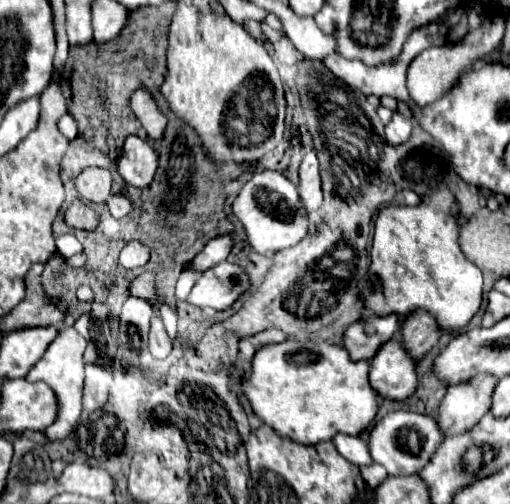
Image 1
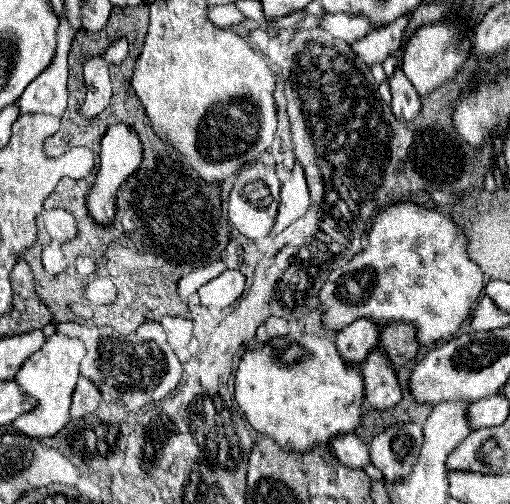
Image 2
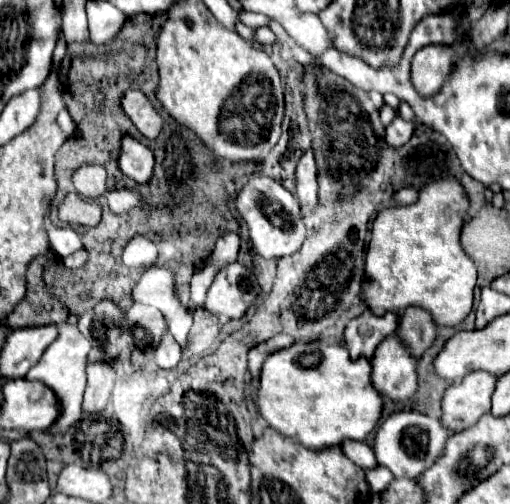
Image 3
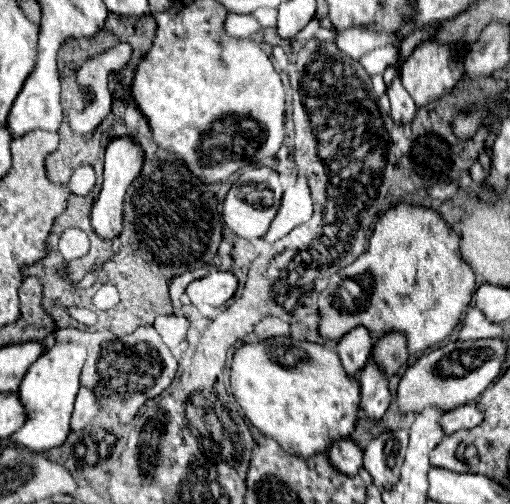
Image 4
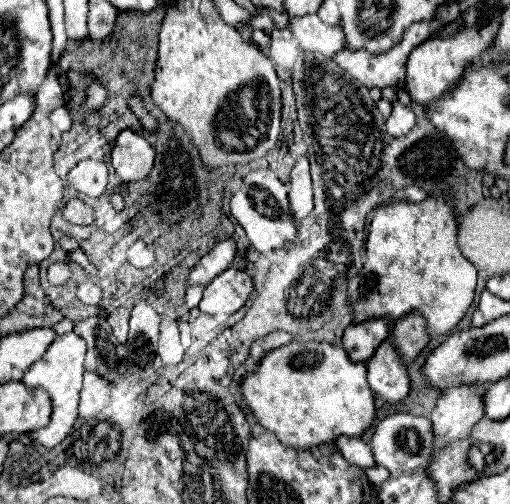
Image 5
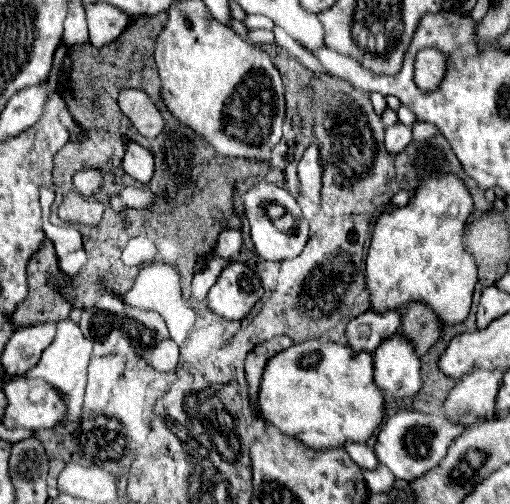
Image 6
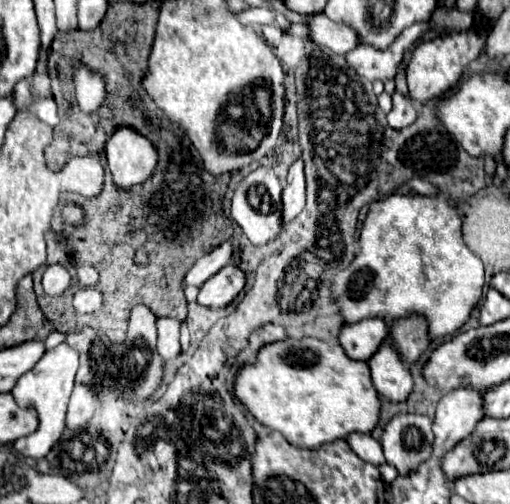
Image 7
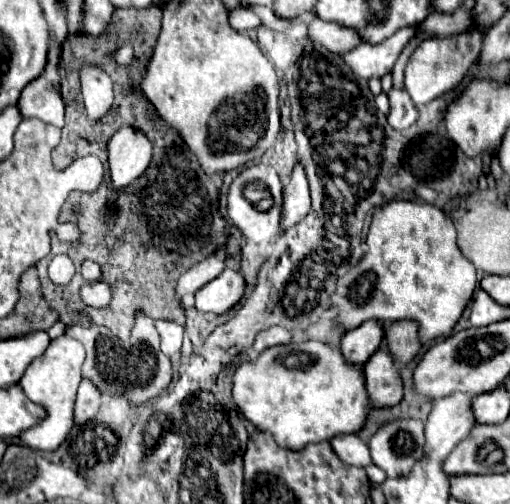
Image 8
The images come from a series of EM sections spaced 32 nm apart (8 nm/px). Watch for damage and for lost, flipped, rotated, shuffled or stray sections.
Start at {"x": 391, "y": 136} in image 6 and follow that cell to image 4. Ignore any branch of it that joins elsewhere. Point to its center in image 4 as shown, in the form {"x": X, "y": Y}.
{"x": 404, "y": 109}

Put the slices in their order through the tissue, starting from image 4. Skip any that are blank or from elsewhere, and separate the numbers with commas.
4, 2, 8, 7, 5, 1, 3, 6

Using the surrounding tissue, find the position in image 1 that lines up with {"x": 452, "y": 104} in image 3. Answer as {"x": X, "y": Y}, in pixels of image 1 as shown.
{"x": 449, "y": 111}

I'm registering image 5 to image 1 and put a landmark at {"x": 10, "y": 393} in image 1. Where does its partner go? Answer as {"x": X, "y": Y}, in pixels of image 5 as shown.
{"x": 8, "y": 394}

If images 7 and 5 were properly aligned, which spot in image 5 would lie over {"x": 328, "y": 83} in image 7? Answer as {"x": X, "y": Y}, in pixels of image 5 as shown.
{"x": 323, "y": 85}

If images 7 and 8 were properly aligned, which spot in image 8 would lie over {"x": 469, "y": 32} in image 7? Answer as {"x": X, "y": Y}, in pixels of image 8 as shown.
{"x": 471, "y": 31}

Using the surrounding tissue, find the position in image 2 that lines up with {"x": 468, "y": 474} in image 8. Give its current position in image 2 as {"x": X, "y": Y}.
{"x": 466, "y": 475}

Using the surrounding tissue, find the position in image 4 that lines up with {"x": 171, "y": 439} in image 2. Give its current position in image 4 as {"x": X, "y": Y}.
{"x": 170, "y": 433}

